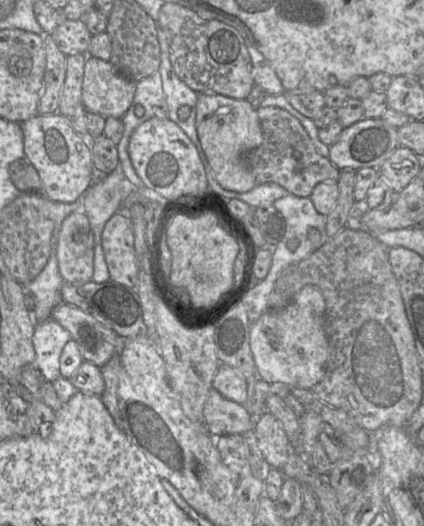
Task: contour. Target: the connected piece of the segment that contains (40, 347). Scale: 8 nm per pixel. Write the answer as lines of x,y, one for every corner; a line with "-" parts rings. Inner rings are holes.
52,319
35,325
32,338
36,354
35,365
46,381
52,383
61,377
59,359
70,340
72,336
69,331

